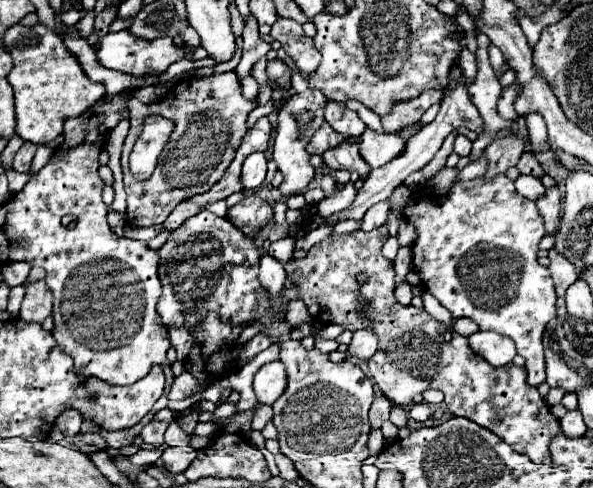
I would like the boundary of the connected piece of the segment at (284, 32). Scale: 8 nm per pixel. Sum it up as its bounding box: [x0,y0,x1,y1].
[269,19,319,73]

